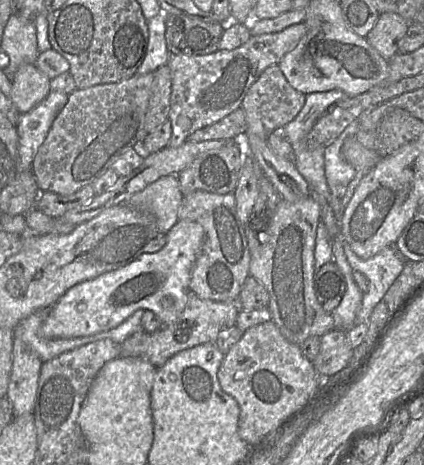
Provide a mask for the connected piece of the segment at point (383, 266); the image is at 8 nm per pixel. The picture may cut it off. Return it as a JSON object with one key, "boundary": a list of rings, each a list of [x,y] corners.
{"boundary":[[[342,238],[342,246],[353,272],[362,273],[368,280],[368,289],[363,293],[362,305],[354,325],[367,323],[373,308],[386,294],[389,287],[402,272],[404,262],[390,247],[385,247],[368,259],[358,257]]]}

